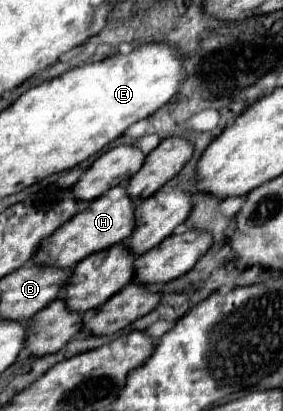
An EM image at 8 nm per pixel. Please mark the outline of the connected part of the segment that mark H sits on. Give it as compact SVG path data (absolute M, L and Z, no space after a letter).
M117 185L97 197L95 201L83 205L81 213L75 213L63 227L59 227L51 237L39 245L39 251L35 253L35 263L45 265L45 267L55 267L55 269L71 269L77 265L77 261L85 259L91 253L103 251L109 245L125 241L135 227L135 203L127 197L125 187Z

